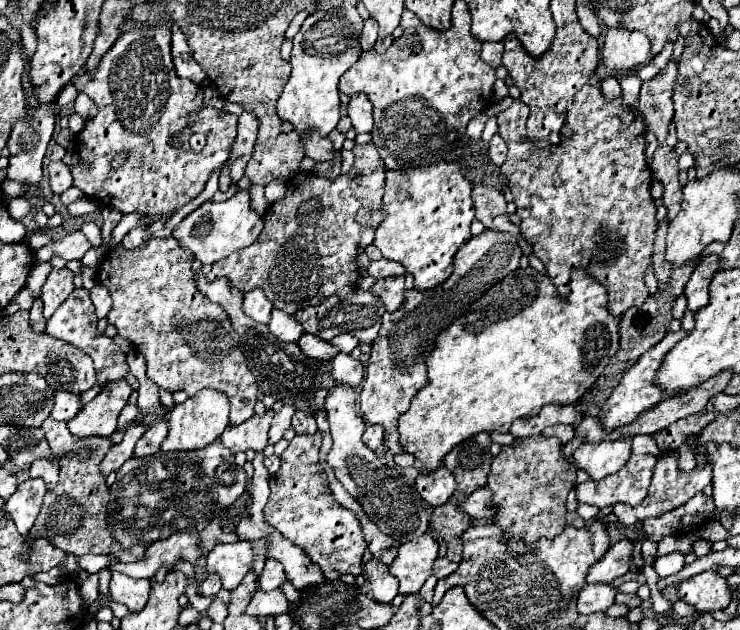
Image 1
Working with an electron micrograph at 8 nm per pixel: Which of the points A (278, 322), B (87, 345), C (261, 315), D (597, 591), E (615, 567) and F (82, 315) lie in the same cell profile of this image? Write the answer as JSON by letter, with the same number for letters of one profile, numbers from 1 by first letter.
{"A":1,"B":2,"C":3,"D":4,"E":5,"F":2}

